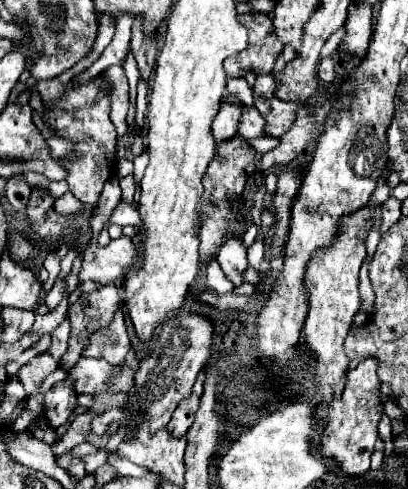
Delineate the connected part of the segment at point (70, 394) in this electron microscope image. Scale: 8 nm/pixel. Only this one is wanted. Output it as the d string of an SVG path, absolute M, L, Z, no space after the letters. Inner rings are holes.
M73 380L57 382L47 394L45 394L45 418L51 422L53 428L59 428L67 422L67 418L77 408L77 392L73 386Z

